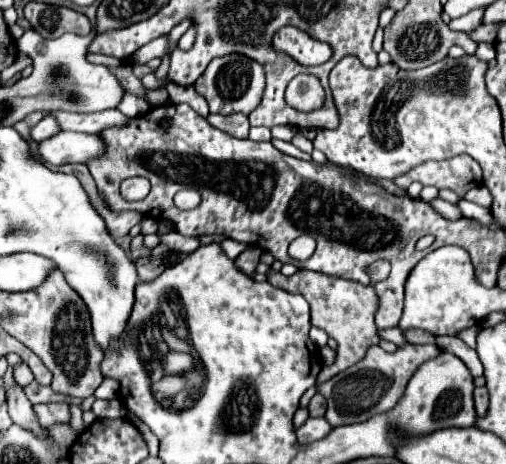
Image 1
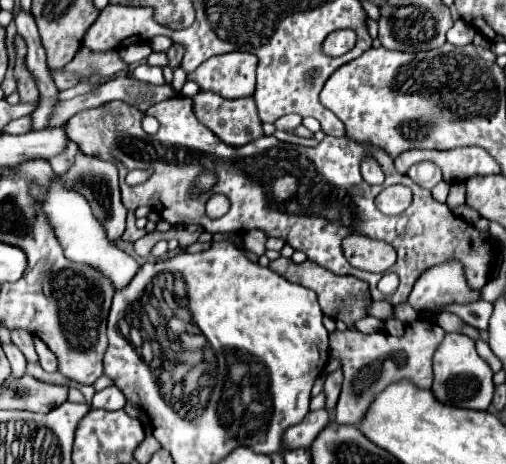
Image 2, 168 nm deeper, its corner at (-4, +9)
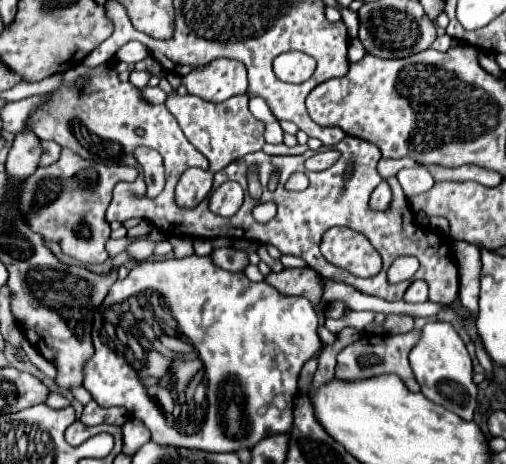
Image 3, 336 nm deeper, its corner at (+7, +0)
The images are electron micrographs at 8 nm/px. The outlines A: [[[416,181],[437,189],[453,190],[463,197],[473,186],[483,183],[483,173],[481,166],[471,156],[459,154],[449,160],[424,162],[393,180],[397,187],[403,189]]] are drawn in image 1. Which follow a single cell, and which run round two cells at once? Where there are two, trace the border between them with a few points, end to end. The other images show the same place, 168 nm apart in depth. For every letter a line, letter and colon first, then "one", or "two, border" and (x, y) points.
A: one

